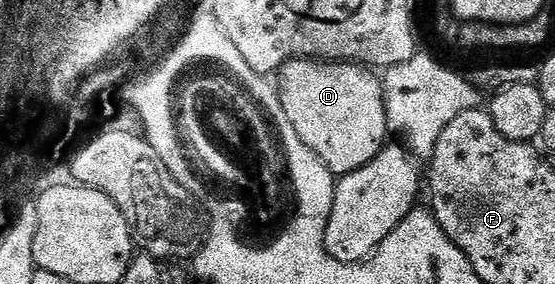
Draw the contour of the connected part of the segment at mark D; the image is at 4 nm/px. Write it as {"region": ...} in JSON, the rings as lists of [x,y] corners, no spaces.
{"region":[[[297,58],[287,62],[278,71],[278,89],[282,108],[294,124],[294,132],[302,136],[306,145],[332,169],[333,174],[343,176],[362,168],[378,152],[383,150],[390,131],[387,124],[387,114],[384,111],[383,88],[381,79],[374,76],[371,69],[351,62],[329,62],[327,60],[309,60]]]}

